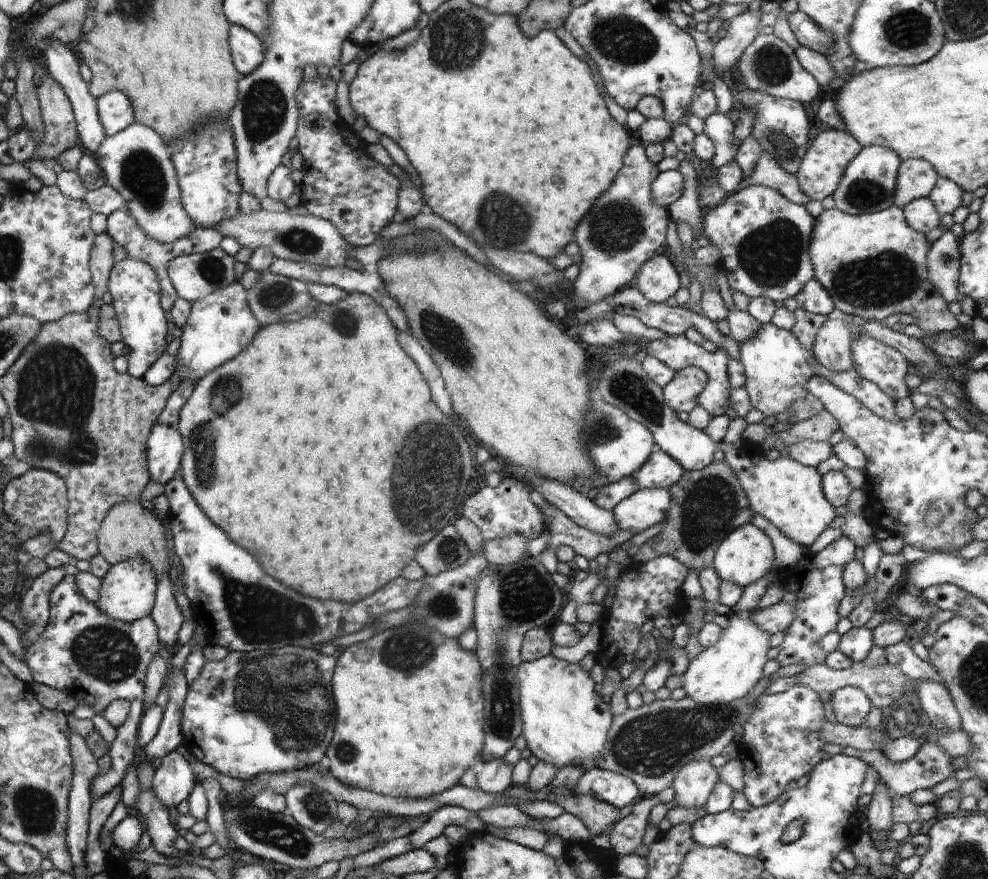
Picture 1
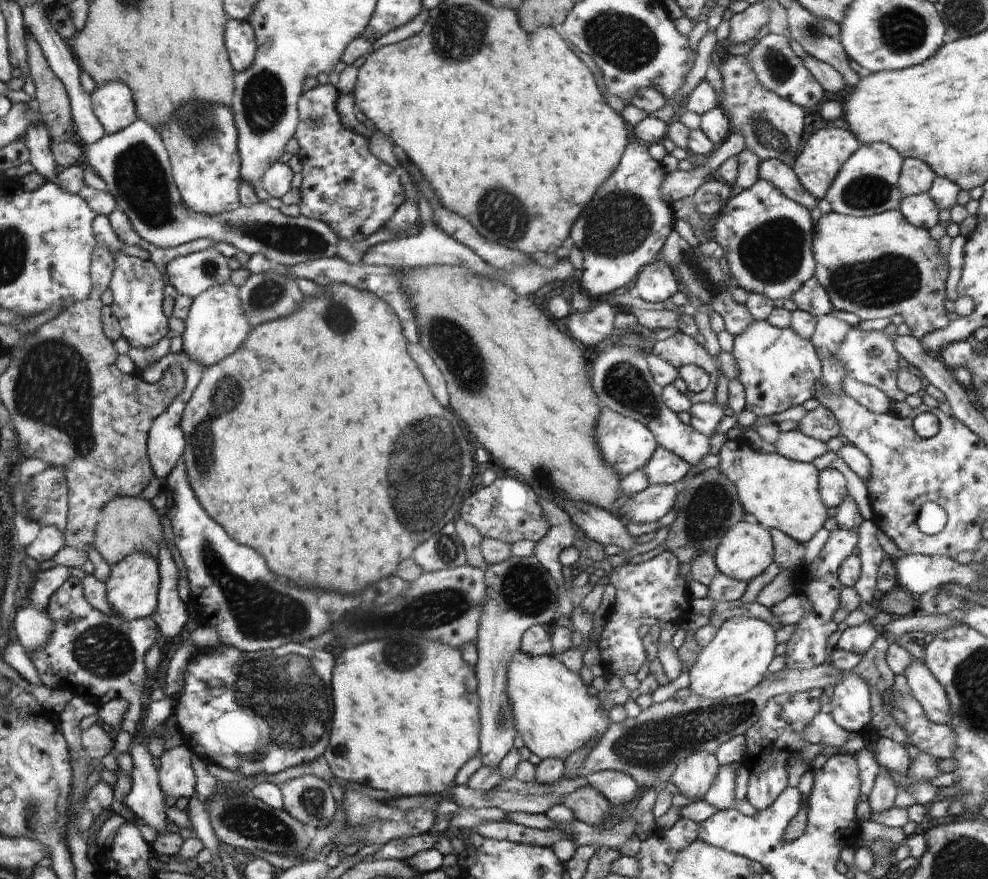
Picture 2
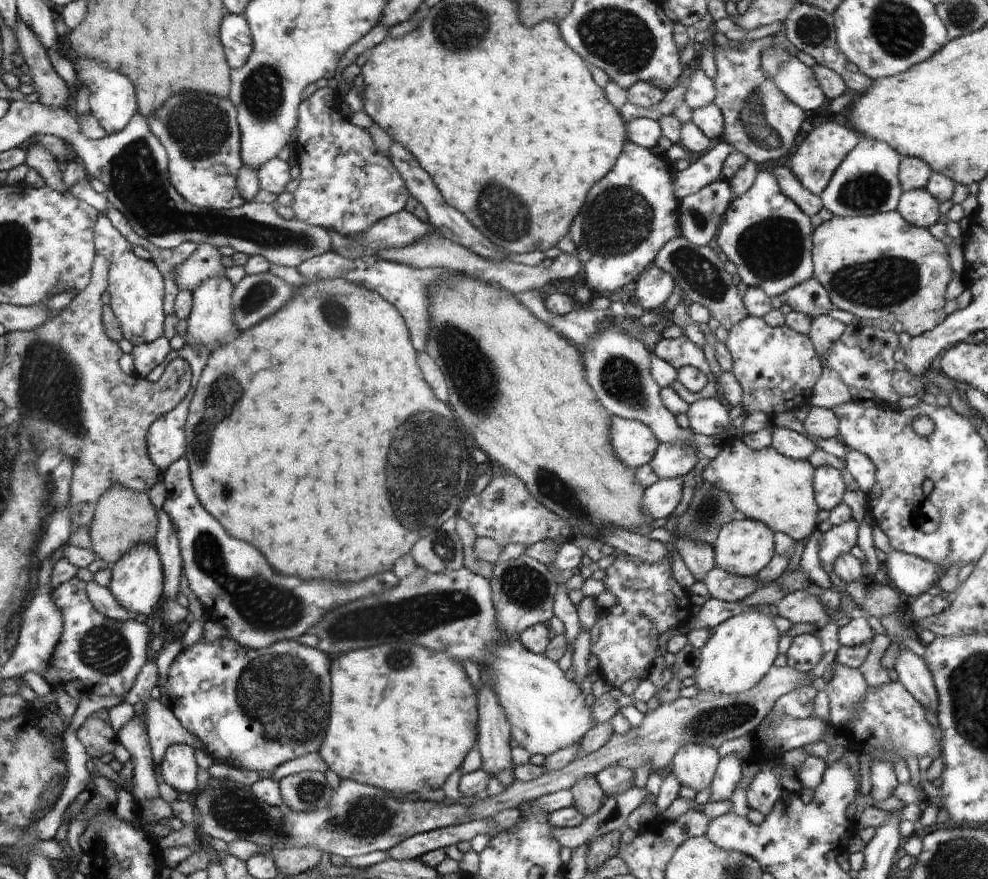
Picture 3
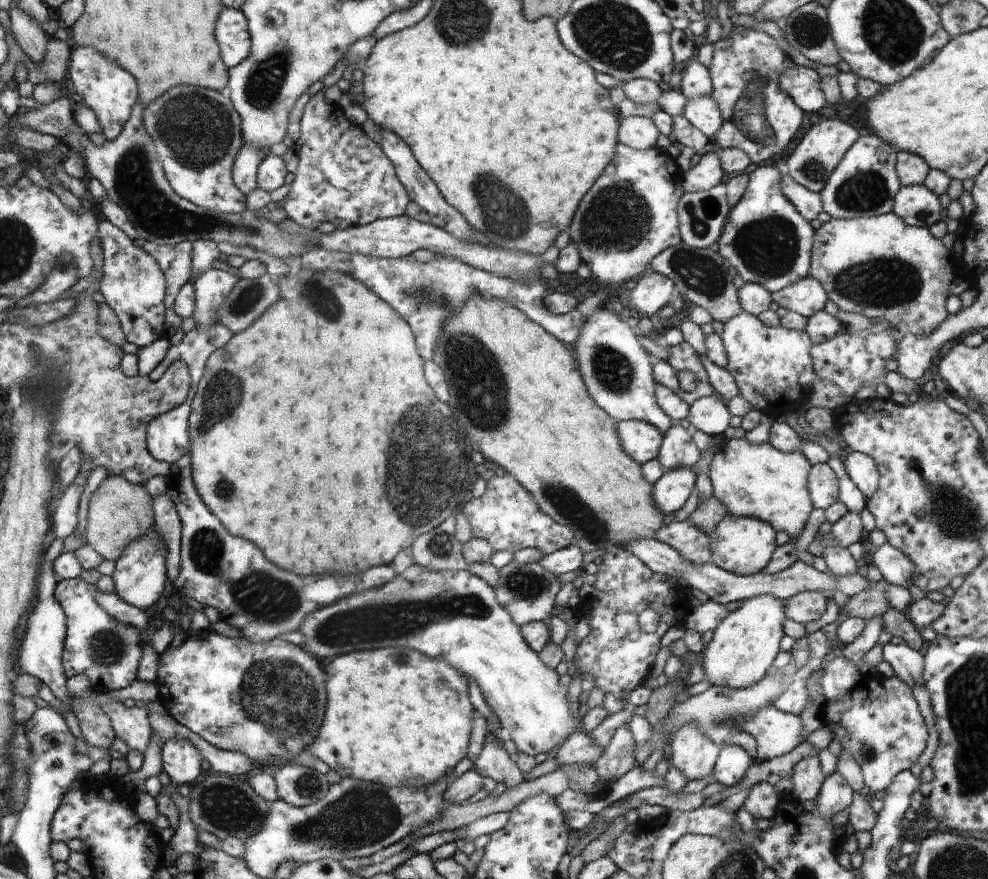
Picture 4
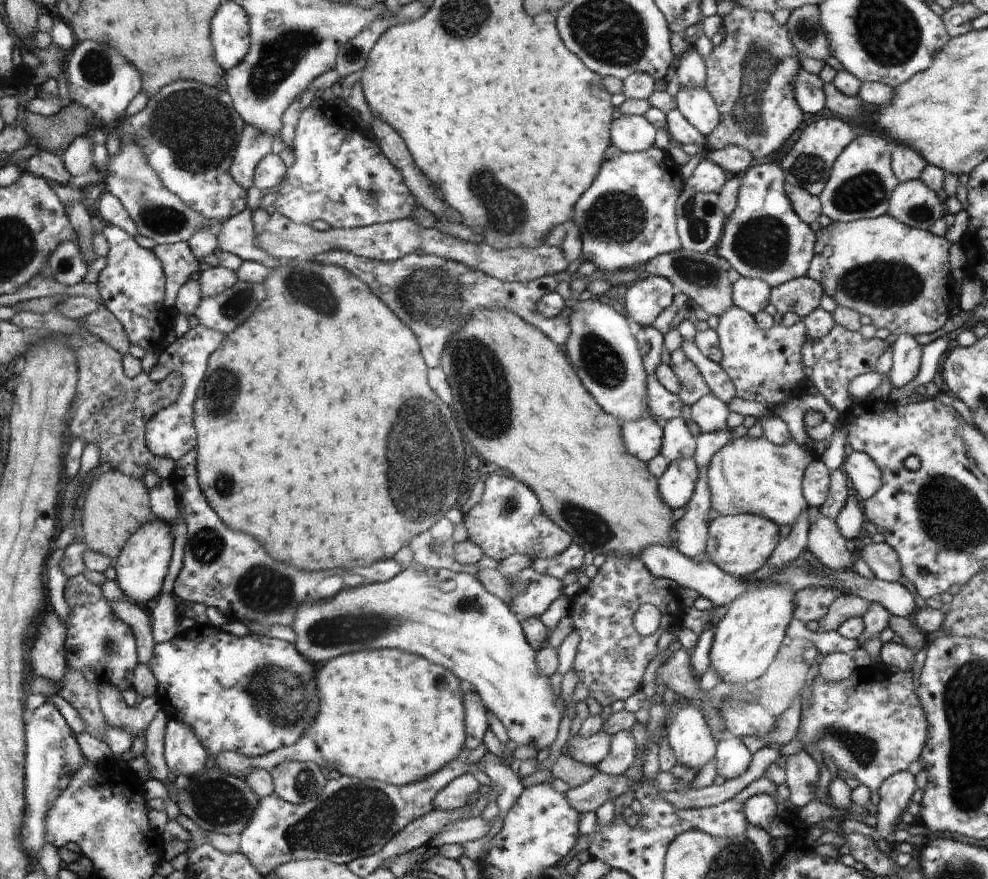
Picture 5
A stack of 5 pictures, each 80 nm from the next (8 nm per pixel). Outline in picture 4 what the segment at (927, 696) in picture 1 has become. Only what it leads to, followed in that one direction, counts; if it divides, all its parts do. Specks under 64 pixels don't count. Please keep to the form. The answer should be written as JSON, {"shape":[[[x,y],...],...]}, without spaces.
{"shape":[[[886,643],[880,648],[884,661],[892,666],[896,676],[910,688],[914,684],[923,685],[923,670],[925,660],[919,651],[908,645],[893,645]]]}

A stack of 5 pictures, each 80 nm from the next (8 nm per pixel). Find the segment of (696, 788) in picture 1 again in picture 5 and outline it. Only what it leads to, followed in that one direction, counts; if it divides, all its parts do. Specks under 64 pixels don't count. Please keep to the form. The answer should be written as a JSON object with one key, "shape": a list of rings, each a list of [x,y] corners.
{"shape":[[[692,703],[680,708],[669,728],[667,736],[677,764],[702,769],[717,751],[717,742],[708,728],[705,716]]]}

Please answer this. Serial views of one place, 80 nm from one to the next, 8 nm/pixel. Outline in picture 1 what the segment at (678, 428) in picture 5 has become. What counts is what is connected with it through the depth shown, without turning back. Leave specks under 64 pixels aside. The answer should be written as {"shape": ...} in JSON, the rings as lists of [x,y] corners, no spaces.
{"shape":[[[656,445],[648,462],[638,470],[634,482],[639,490],[669,488],[674,486],[683,474],[684,468],[678,464],[678,460],[673,460]]]}

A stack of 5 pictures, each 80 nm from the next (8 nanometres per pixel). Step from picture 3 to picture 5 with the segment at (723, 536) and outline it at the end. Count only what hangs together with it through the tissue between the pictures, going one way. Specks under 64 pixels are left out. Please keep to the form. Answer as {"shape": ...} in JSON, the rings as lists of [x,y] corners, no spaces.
{"shape":[[[750,513],[737,515],[718,515],[708,522],[706,553],[709,560],[724,572],[739,579],[746,579],[750,574],[762,568],[778,544],[779,526],[767,518]]]}

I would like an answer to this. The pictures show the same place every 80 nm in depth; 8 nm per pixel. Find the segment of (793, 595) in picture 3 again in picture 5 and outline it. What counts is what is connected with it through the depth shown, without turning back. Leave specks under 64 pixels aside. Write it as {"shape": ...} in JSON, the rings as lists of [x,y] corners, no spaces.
{"shape":[[[810,587],[794,595],[793,619],[796,621],[820,621],[838,594],[833,589]]]}

